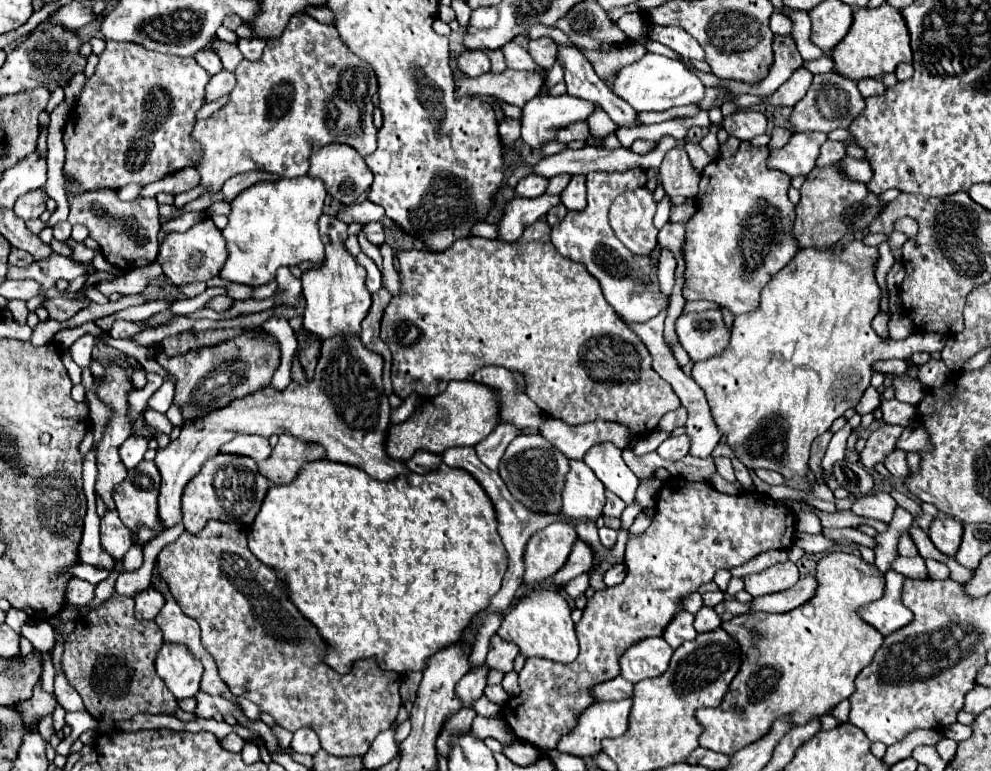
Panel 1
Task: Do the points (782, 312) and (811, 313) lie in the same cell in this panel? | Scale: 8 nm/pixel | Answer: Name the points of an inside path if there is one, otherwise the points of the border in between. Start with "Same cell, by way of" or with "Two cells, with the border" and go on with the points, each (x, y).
Same cell, by way of (797, 320)

